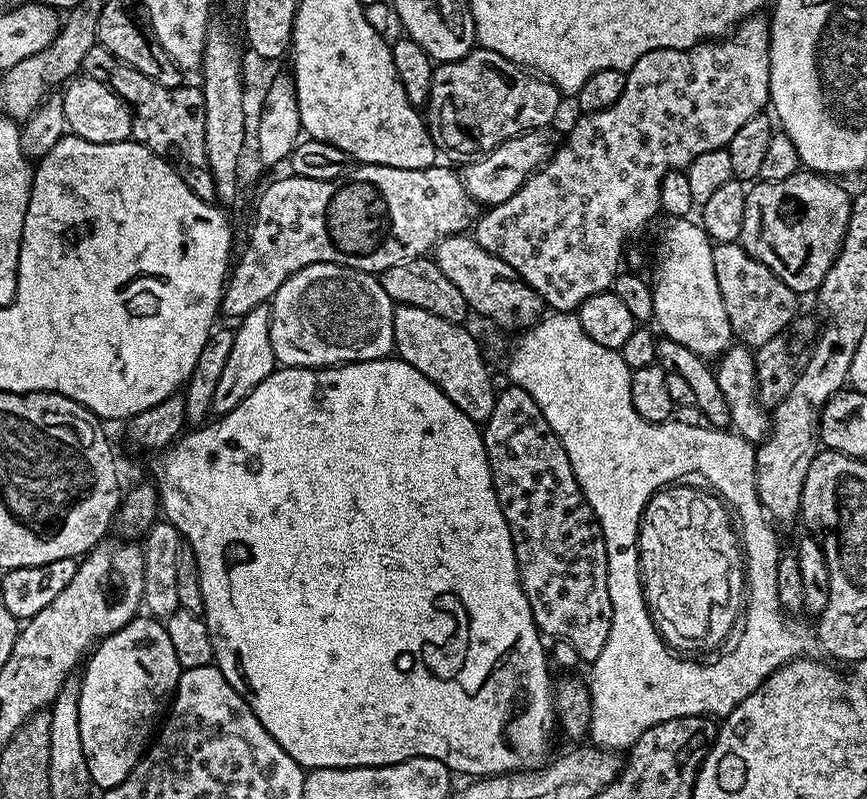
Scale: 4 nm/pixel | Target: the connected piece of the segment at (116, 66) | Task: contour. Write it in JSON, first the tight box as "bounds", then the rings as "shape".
{"bounds":[80,42,217,203],"shape":[[[98,42],[86,50],[86,58],[82,58],[80,63],[80,72],[102,82],[102,86],[110,86],[124,100],[128,113],[132,115],[131,139],[162,157],[180,175],[182,182],[186,182],[186,186],[190,186],[190,190],[202,198],[202,202],[217,203],[214,174],[210,174],[210,162],[206,162],[206,102],[203,87],[158,86],[154,78],[146,78],[146,74],[134,70],[134,66],[114,58],[114,54],[110,54],[110,50]]]}

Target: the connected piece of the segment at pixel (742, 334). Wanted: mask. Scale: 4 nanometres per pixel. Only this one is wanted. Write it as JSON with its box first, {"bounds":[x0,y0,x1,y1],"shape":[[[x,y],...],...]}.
{"bounds":[712,242,798,346],"shape":[[[738,242],[735,244],[716,244],[712,249],[712,253],[714,254],[714,275],[718,277],[718,290],[722,290],[722,302],[726,306],[726,318],[730,318],[733,337],[744,346],[759,346],[766,342],[770,342],[770,338],[778,336],[783,328],[785,328],[798,314],[798,308],[796,308],[796,300],[798,300],[797,293],[792,292],[790,286],[786,286],[786,282],[782,282],[782,278],[778,278],[774,275],[761,260],[754,259],[753,256]]]}

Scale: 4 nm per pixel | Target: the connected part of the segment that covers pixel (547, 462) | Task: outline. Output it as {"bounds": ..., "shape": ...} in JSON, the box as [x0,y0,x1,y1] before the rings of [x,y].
{"bounds":[483,383,612,662],"shape":[[[509,383],[496,393],[494,410],[483,425],[484,445],[488,455],[490,474],[502,514],[510,526],[514,542],[516,569],[520,585],[530,602],[530,610],[537,628],[545,637],[565,640],[574,646],[581,661],[591,662],[602,654],[606,638],[610,638],[612,607],[608,589],[606,542],[600,523],[594,519],[592,508],[580,489],[580,477],[574,474],[570,458],[566,458],[564,443],[550,430],[550,422],[538,410],[538,402],[517,384]]]}

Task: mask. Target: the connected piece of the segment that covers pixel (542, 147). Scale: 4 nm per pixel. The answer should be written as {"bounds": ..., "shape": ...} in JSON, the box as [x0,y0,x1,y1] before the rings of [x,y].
{"bounds":[460,127,560,208],"shape":[[[547,127],[521,133],[500,143],[492,152],[485,153],[479,160],[469,161],[463,167],[464,172],[461,171],[460,174],[468,196],[479,205],[489,208],[501,204],[516,194],[524,185],[526,178],[556,152],[560,140],[552,131],[553,129]]]}

